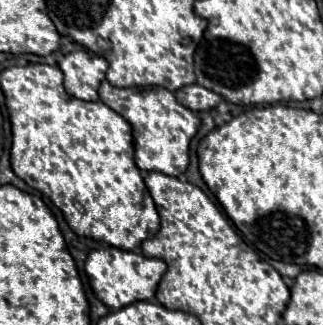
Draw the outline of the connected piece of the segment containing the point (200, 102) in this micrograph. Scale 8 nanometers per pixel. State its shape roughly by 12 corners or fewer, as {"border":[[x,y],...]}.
{"border":[[197,83],[175,97],[193,111],[215,109],[221,97]]}

